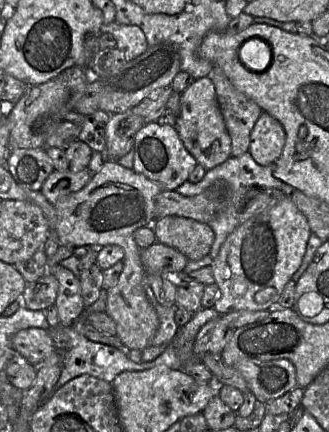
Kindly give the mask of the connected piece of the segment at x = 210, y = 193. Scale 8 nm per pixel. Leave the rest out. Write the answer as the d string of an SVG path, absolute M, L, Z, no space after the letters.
M218 179L202 193L183 196L177 190L163 189L156 197L154 218L176 215L209 224L210 221L229 204L231 188Z

